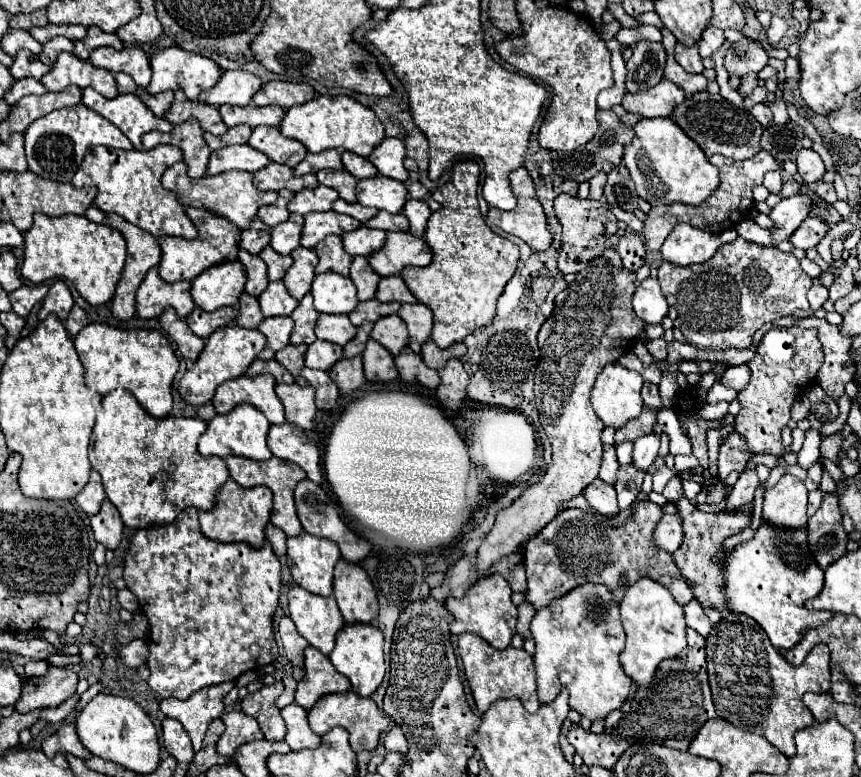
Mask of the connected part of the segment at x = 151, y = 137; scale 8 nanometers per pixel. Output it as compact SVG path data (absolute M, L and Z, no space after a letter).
M189 119L181 125L177 125L171 133L149 131L143 137L143 147L145 149L153 149L161 143L177 145L183 151L183 161L189 167L189 177L199 179L207 173L207 163L209 163L209 157L211 157L211 149L209 149L209 145L205 145L203 131L201 131L197 119Z

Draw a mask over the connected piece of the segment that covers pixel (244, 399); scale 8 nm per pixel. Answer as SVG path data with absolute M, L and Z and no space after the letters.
M267 373L255 377L241 375L217 387L217 393L213 397L213 405L217 413L229 413L233 407L241 403L251 403L261 413L265 413L265 417L271 423L281 425L287 421L281 409L281 401L275 395L275 379Z

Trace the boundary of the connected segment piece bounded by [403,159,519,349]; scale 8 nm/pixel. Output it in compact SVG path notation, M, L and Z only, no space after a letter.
M473 159L457 161L453 167L453 177L447 185L433 191L433 199L441 203L441 209L431 213L427 221L425 241L433 249L433 261L427 267L405 267L403 279L411 293L417 297L419 303L425 303L433 311L433 343L441 349L451 347L463 341L475 329L491 323L497 309L497 299L501 297L507 281L513 277L517 263L519 263L519 247L509 239L493 233L479 211L477 203L477 183L479 183L479 165Z

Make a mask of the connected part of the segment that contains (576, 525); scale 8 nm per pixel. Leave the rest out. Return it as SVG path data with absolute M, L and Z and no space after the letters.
M649 499L635 503L635 515L623 527L609 527L585 509L561 511L557 519L525 545L523 555L529 583L525 601L535 609L543 609L553 599L565 595L567 589L587 581L605 583L609 589L617 589L619 585L633 585L639 579L649 577L671 589L677 603L687 605L693 599L693 591L681 575L681 569L675 565L673 555L665 549L657 549L653 541L653 529L663 515L663 507Z

